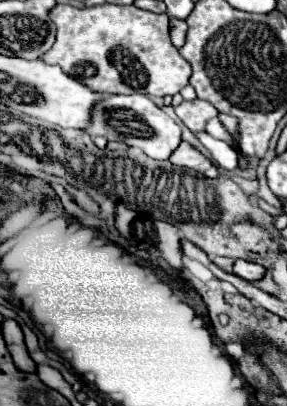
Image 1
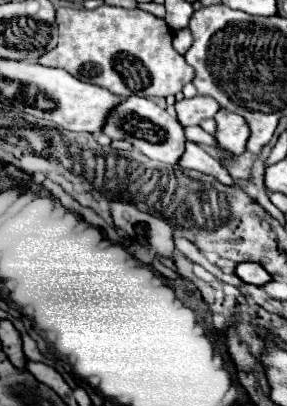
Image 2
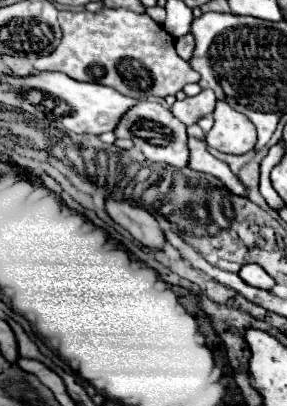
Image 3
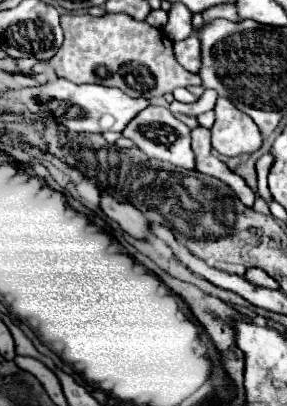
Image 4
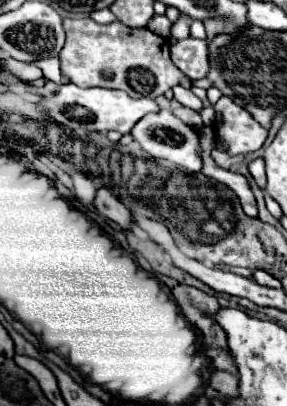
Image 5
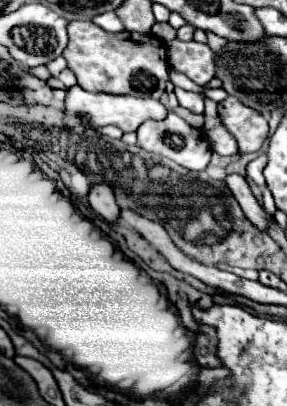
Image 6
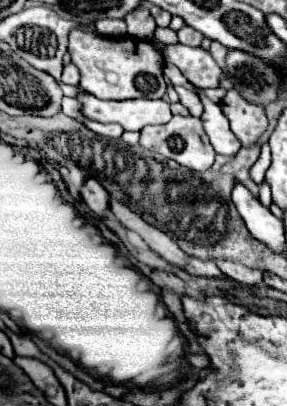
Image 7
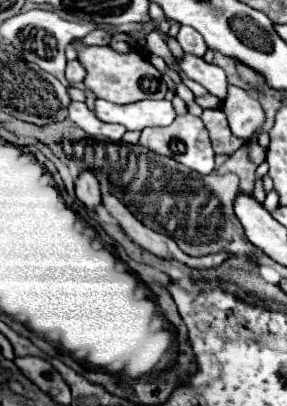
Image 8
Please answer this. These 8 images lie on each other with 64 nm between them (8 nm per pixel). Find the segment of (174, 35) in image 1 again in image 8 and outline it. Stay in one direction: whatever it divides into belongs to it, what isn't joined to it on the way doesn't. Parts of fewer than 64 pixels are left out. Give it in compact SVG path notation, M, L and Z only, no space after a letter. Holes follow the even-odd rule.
M184 52L182 58L174 58L174 60L178 62L182 72L190 80L202 84L216 98L220 98L220 100L226 98L226 84L228 82L226 82L226 74L224 74L224 70L220 66L210 64L204 58L200 58L196 54L190 54L190 52Z

